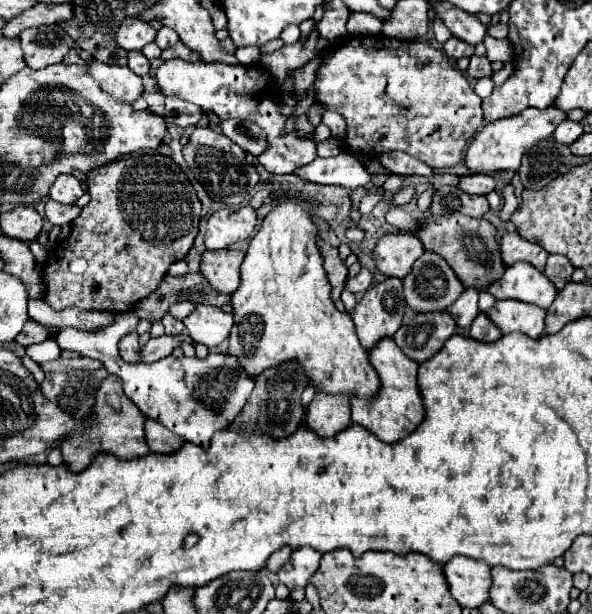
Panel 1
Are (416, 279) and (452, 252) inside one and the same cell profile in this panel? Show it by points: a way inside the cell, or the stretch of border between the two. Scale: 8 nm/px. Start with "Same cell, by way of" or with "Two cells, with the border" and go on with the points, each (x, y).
Two cells, with the border (425, 250), (440, 254), (455, 271), (455, 274), (466, 289)

